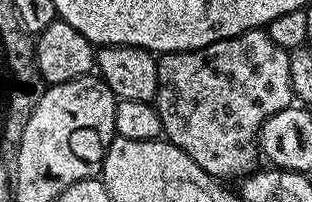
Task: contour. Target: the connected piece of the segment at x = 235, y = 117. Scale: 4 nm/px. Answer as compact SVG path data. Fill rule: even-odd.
M256 29L254 31L246 31L232 39L225 41L217 41L208 47L202 47L196 51L169 51L159 59L159 68L157 69L157 93L153 100L159 109L161 117L161 125L163 126L163 135L166 142L179 147L193 161L197 161L197 165L201 165L201 169L205 169L205 173L215 176L220 181L228 181L227 179L238 180L240 177L246 177L256 170L257 164L260 162L261 152L259 149L259 130L261 125L269 117L273 117L273 113L277 113L281 109L292 106L293 96L291 93L291 81L289 79L289 57L290 51L281 49L281 45L277 45L277 41L273 41L273 37L269 37L266 30Z

